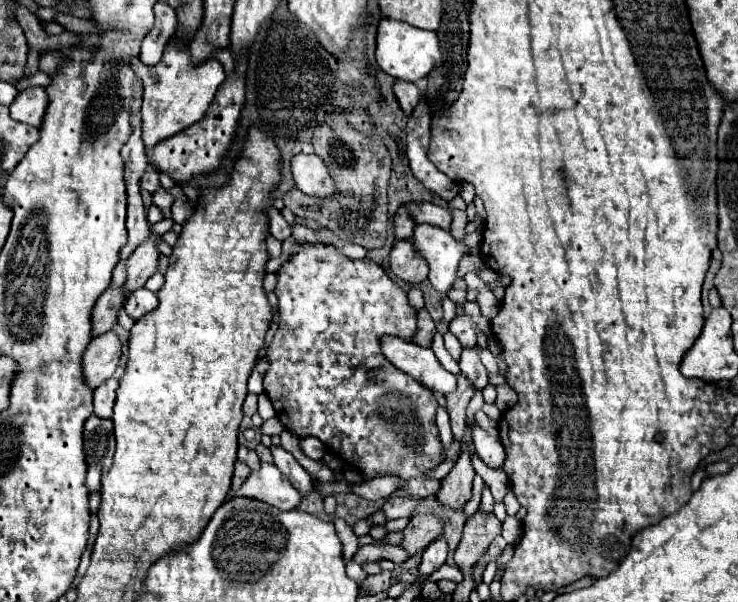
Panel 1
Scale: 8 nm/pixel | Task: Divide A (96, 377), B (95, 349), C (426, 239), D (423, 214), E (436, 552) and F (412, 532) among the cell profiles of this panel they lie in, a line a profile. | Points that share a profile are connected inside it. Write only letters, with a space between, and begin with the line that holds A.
A B
C
D
E
F

